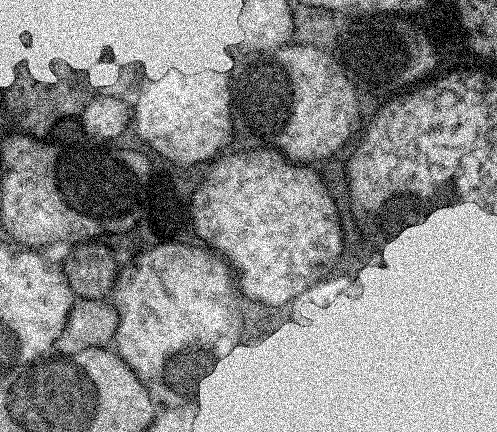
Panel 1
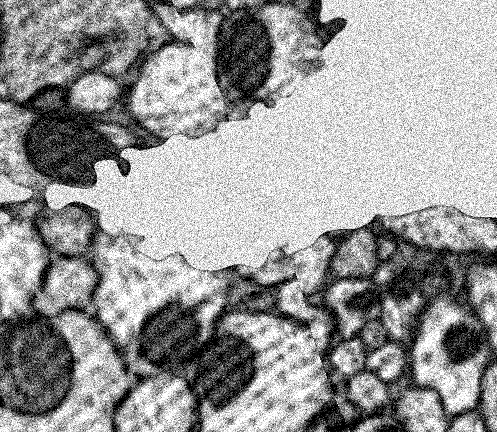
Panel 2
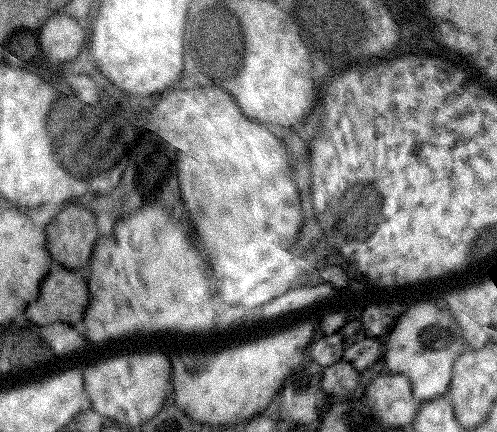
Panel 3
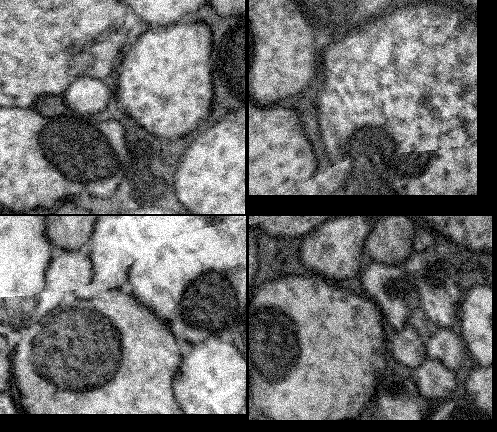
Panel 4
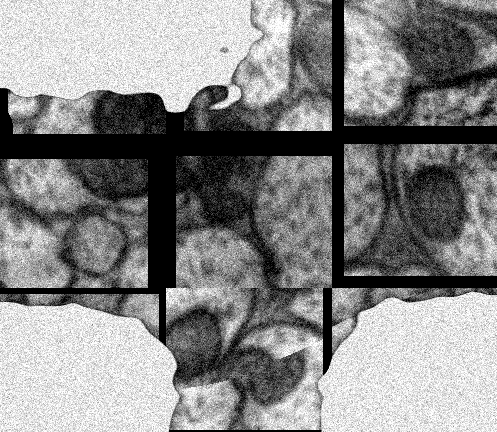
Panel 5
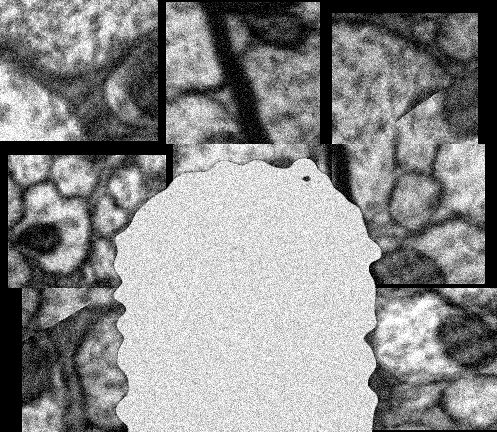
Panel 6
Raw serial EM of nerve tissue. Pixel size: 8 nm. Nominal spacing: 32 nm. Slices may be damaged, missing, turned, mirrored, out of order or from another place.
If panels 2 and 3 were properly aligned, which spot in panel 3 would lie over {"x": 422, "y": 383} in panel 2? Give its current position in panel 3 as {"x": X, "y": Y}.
{"x": 395, "y": 369}

